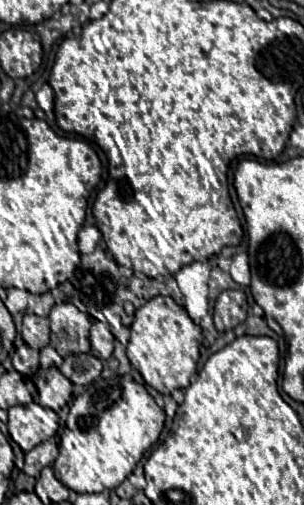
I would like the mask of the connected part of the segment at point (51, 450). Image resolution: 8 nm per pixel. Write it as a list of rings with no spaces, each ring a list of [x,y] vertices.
[[[53,439],[43,441],[35,449],[25,453],[23,472],[28,476],[38,478],[41,469],[47,465],[53,465],[53,461],[57,459],[58,455],[58,445]]]

